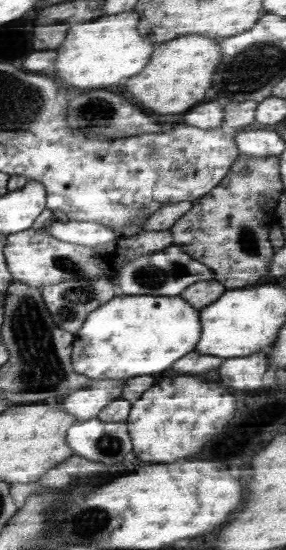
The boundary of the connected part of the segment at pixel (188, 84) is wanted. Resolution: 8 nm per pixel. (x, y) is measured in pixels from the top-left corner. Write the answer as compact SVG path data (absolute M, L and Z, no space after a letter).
M188 35L188 37L182 37L182 39L174 39L170 43L161 43L154 46L154 59L150 59L146 71L142 71L142 75L134 75L134 79L128 79L126 81L126 95L136 103L140 105L144 111L150 111L150 113L158 113L158 115L176 115L176 113L184 113L188 111L190 107L198 105L206 91L210 89L212 85L212 75L214 71L217 71L216 65L221 65L221 53L222 47L216 43L220 41L218 37L198 37L198 35Z

